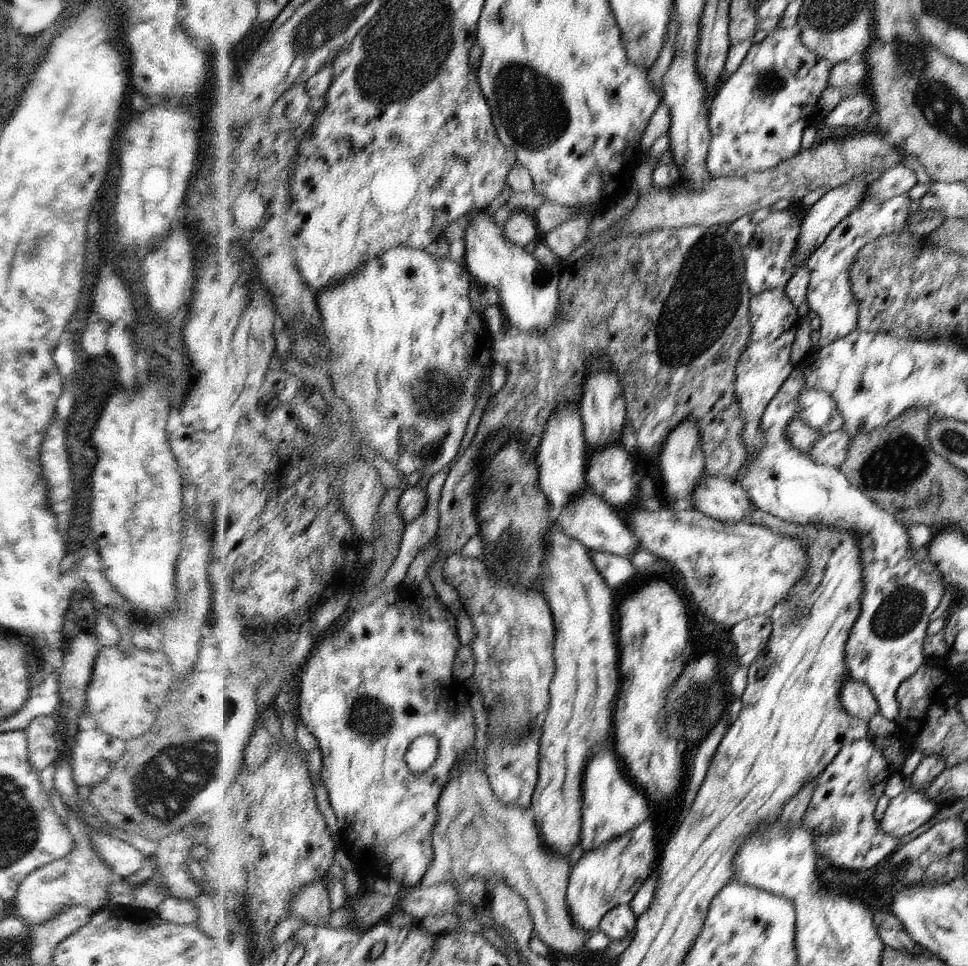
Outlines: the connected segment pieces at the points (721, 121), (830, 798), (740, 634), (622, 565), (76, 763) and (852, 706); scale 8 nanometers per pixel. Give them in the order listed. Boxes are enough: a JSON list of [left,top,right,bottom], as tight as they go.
[[707,25,828,178],[802,738,905,870],[729,614,773,667],[592,551,636,588],[71,728,126,789],[841,677,879,721]]

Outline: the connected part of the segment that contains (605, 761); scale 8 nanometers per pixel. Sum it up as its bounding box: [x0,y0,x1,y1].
[581,742,650,852]

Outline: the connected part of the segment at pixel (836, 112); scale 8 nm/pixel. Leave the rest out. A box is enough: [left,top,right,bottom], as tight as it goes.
[823,93,872,129]

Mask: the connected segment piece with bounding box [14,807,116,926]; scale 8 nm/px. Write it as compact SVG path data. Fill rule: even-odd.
M67 807L66 810L67 828L72 833L75 847L64 858L45 864L26 876L14 898L16 909L14 916L24 918L28 926L42 924L57 912L74 905L86 905L92 912L108 905L108 886L116 880L116 877L112 874L110 867L107 867L95 855L82 817Z

